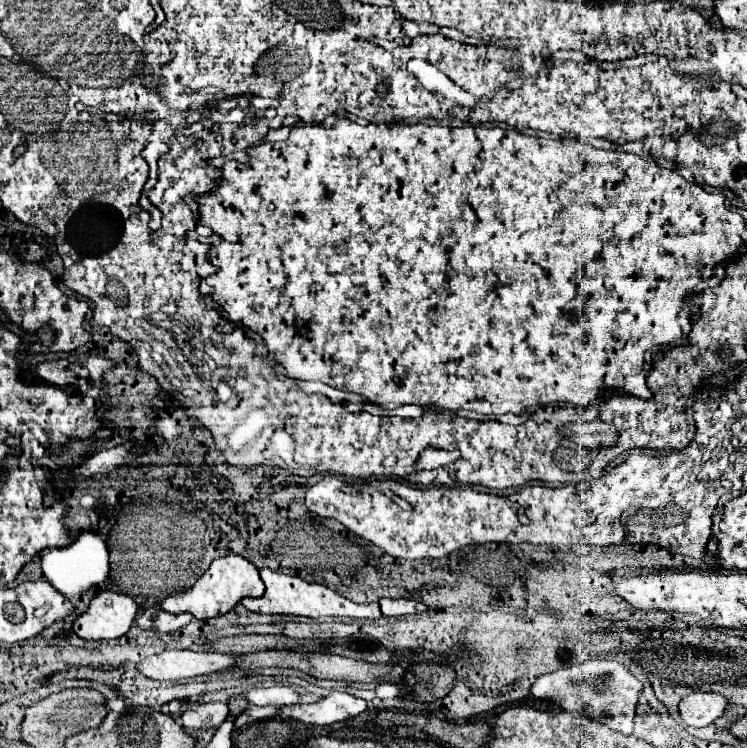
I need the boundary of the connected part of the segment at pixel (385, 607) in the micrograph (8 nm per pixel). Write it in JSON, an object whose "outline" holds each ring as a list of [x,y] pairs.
{"outline":[[[382,598],[380,600],[380,608],[384,616],[404,616],[404,614],[414,614],[414,612],[424,612],[428,610],[426,604],[422,602],[414,602],[414,600],[406,600],[406,598]]]}

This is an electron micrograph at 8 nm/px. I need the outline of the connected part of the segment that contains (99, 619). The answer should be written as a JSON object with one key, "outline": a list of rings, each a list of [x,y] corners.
{"outline":[[[98,592],[72,628],[84,640],[112,640],[124,636],[136,616],[136,602],[120,592]]]}

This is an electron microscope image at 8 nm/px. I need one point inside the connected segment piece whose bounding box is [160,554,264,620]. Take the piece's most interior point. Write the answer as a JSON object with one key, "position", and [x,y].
{"position":[229,579]}

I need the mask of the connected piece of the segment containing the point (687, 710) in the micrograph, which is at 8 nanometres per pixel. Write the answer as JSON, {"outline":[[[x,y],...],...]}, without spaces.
{"outline":[[[692,692],[678,704],[680,718],[688,726],[708,726],[722,716],[728,700],[714,692]]]}

